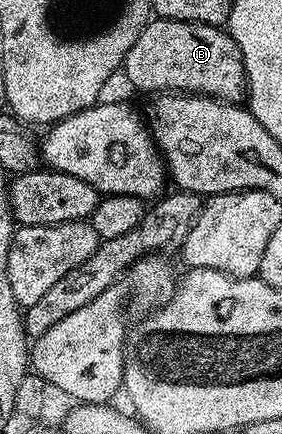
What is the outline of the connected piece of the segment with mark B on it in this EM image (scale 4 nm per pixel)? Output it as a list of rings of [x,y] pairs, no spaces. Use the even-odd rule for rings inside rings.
[[[153,18],[130,45],[122,75],[140,91],[152,93],[199,93],[225,101],[240,101],[246,95],[244,58],[227,30],[205,23]]]

